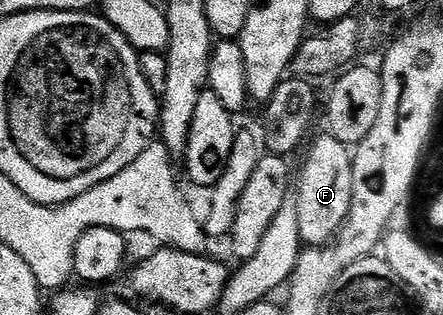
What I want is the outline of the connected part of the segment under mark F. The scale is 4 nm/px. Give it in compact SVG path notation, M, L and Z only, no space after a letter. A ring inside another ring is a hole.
M332 136L317 138L305 163L301 166L301 179L295 182L295 197L299 208L299 236L306 247L322 246L337 235L337 229L351 212L351 180L353 156L350 147Z

